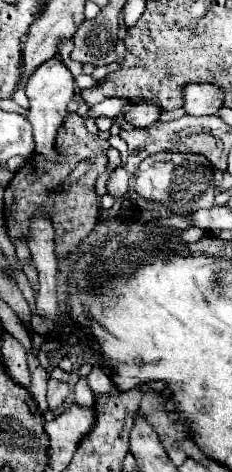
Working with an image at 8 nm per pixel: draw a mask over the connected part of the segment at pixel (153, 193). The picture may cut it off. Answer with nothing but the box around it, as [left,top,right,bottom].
[136,152,216,214]

